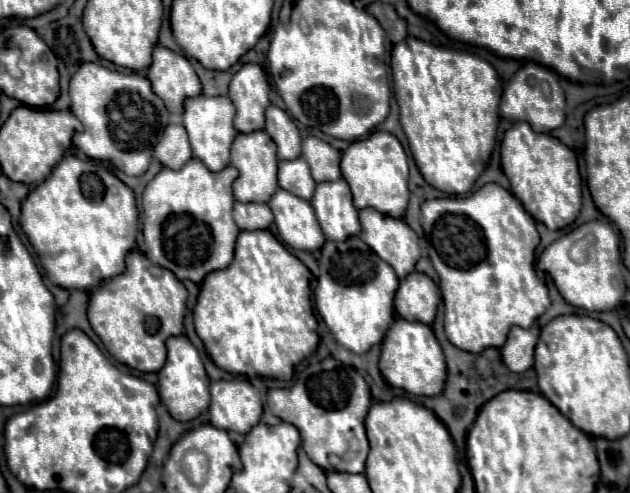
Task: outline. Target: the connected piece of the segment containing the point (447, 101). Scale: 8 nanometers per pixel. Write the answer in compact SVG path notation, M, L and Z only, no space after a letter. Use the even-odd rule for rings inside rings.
M409 36L395 44L391 53L391 72L395 79L395 96L401 112L401 126L407 134L409 150L423 178L447 194L465 194L485 170L497 136L497 106L503 86L495 68L479 56L449 49Z

